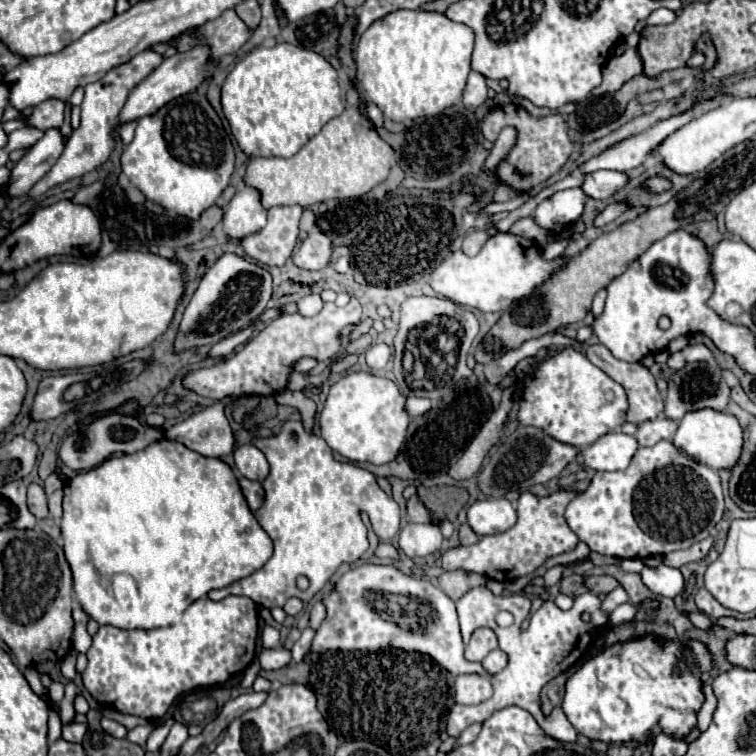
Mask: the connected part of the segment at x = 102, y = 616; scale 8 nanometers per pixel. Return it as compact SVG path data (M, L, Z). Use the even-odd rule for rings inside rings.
M159 439L133 455L111 457L95 469L81 471L77 477L73 477L71 481L65 483L63 491L65 491L65 497L63 497L61 535L65 539L63 551L65 551L69 567L73 571L75 597L81 603L83 611L91 619L95 619L99 625L113 625L119 629L155 629L155 627L175 625L193 601L205 597L211 589L227 587L229 583L235 583L237 579L251 575L253 571L261 569L267 563L269 555L273 553L273 543L271 543L269 535L257 523L255 515L249 511L249 505L245 503L245 497L241 493L241 487L239 487L237 477L233 475L231 467L227 463L223 463L221 459L203 457L173 439Z

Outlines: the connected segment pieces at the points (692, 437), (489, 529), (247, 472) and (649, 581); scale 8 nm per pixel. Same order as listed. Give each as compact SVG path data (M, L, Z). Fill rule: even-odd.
M701 409L701 411L691 411L679 421L679 429L675 433L673 443L679 451L685 451L691 459L697 459L697 463L705 463L707 467L713 469L731 469L741 455L743 431L733 415L719 413L713 409Z
M483 499L469 507L469 525L477 535L495 535L517 523L515 507L505 499Z
M253 445L237 447L233 451L233 459L235 459L237 471L247 479L263 481L265 475L269 475L269 463L267 463L265 455Z
M659 565L659 567L643 567L641 571L643 583L661 597L677 597L683 591L683 575L675 567Z

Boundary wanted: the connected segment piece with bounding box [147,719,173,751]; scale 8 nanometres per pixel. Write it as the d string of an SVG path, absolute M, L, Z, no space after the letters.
M167 719L165 723L161 723L161 725L157 725L157 727L153 729L153 733L151 733L151 737L149 737L149 743L147 743L147 751L157 751L157 749L163 745L163 741L165 741L171 725L173 725L173 719Z

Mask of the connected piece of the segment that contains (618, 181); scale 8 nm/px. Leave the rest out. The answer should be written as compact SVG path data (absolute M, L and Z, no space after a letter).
M595 171L593 175L585 175L583 191L593 199L607 199L615 195L629 183L629 177L619 171Z

